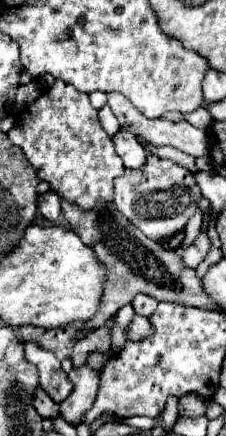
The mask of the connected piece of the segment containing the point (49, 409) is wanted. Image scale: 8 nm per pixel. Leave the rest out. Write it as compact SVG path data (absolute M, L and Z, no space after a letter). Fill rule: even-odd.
M36 387L36 391L34 391L34 401L32 401L32 405L36 407L36 411L38 411L38 415L42 415L44 419L54 419L54 417L58 417L60 413L56 411L56 403L44 393L44 389L42 387Z

